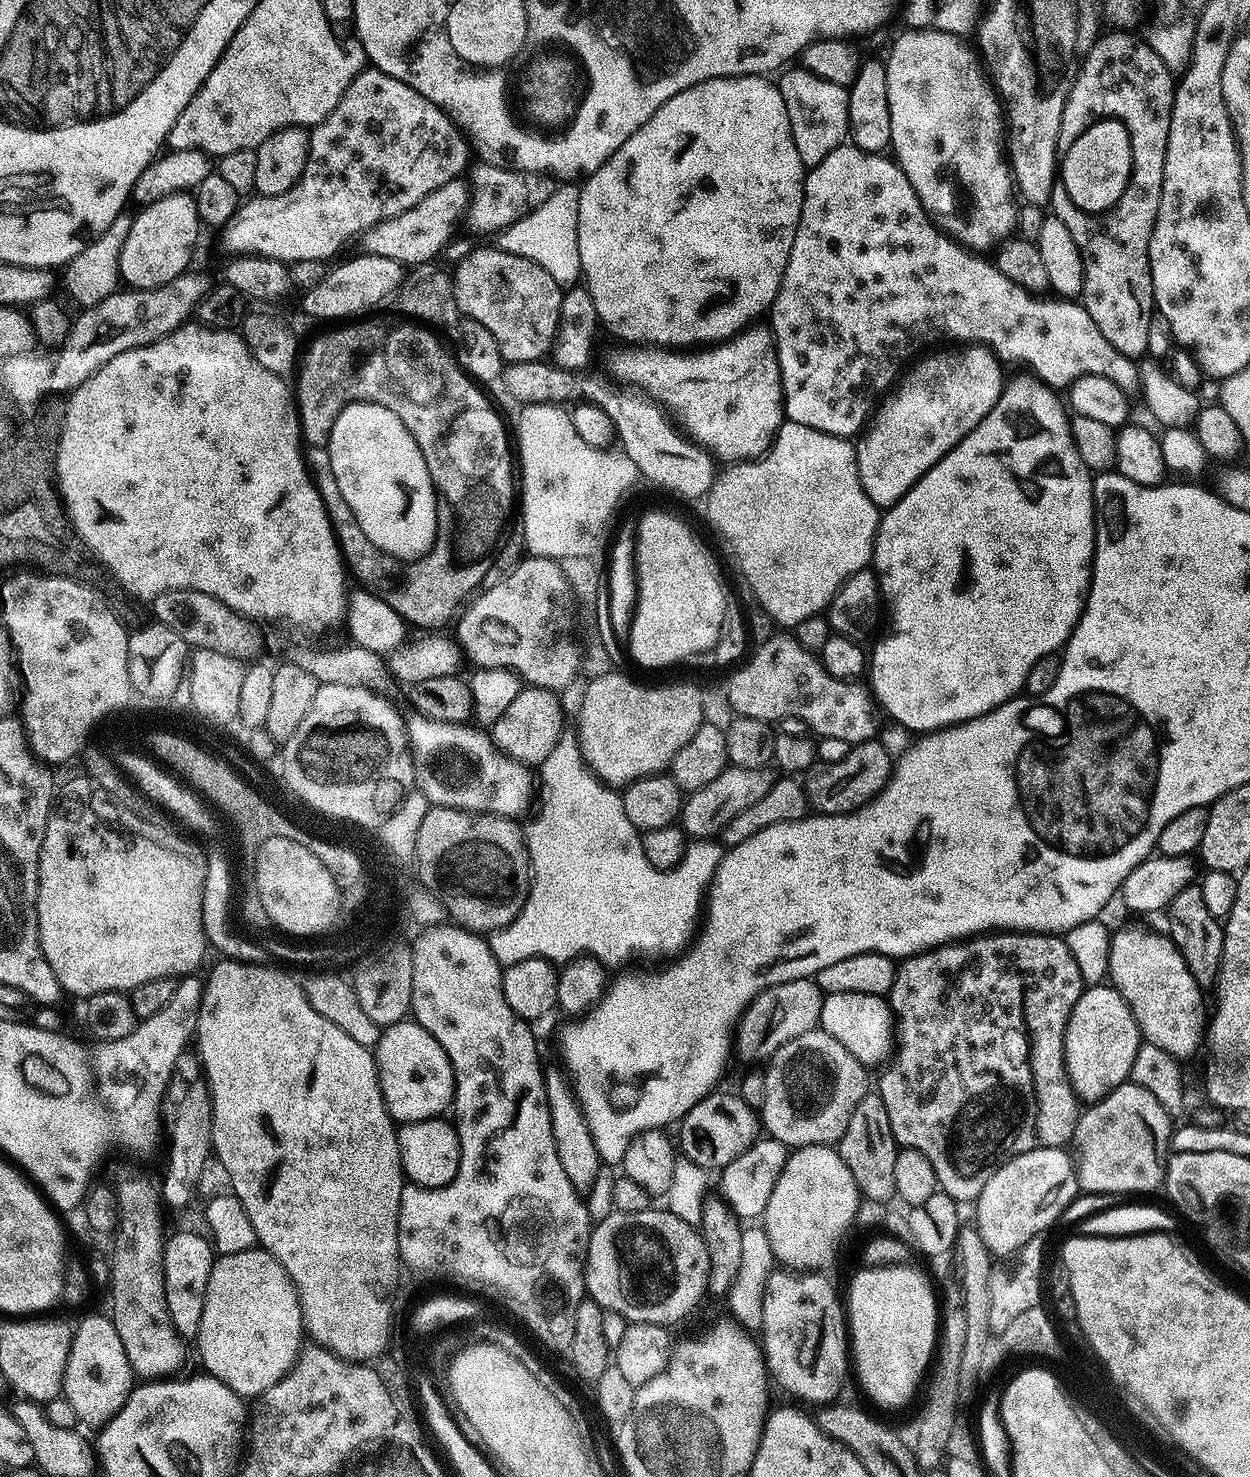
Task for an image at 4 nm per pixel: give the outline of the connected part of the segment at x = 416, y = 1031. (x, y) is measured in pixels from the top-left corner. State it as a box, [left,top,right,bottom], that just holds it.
[374,1018,456,1124]

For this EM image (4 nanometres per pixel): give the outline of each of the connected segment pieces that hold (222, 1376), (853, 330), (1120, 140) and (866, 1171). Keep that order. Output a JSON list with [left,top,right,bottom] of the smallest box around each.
[[194,1246,305,1398],[770,142,1140,437],[1058,118,1132,214],[838,1090,898,1205]]

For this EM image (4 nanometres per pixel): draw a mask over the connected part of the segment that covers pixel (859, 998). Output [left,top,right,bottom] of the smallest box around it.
[819,993,894,1066]

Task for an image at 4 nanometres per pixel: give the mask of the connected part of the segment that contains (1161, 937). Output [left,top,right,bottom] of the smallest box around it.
[1108,928,1206,1058]

